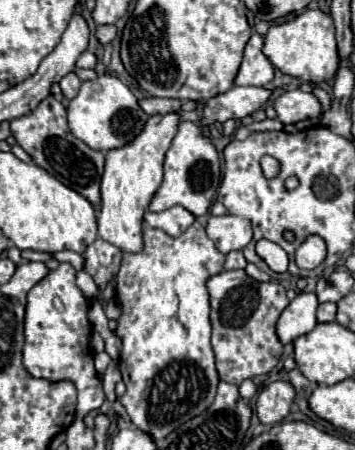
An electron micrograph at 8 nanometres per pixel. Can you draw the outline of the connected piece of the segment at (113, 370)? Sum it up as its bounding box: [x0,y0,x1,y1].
[103,361,122,403]

